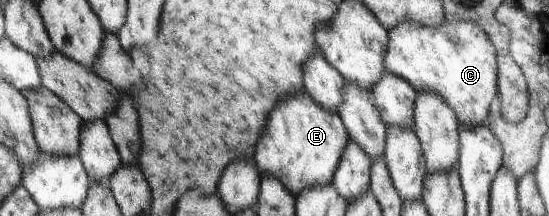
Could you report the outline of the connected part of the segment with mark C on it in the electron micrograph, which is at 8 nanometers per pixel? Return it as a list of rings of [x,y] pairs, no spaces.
[[[407,18],[397,29],[388,30],[388,49],[385,55],[384,67],[390,74],[405,79],[416,89],[433,90],[437,92],[456,112],[457,119],[461,124],[468,126],[482,126],[487,124],[490,105],[497,99],[497,64],[496,49],[493,42],[487,37],[485,30],[480,24],[471,20],[453,22],[449,19],[443,20],[439,26],[426,26]]]

